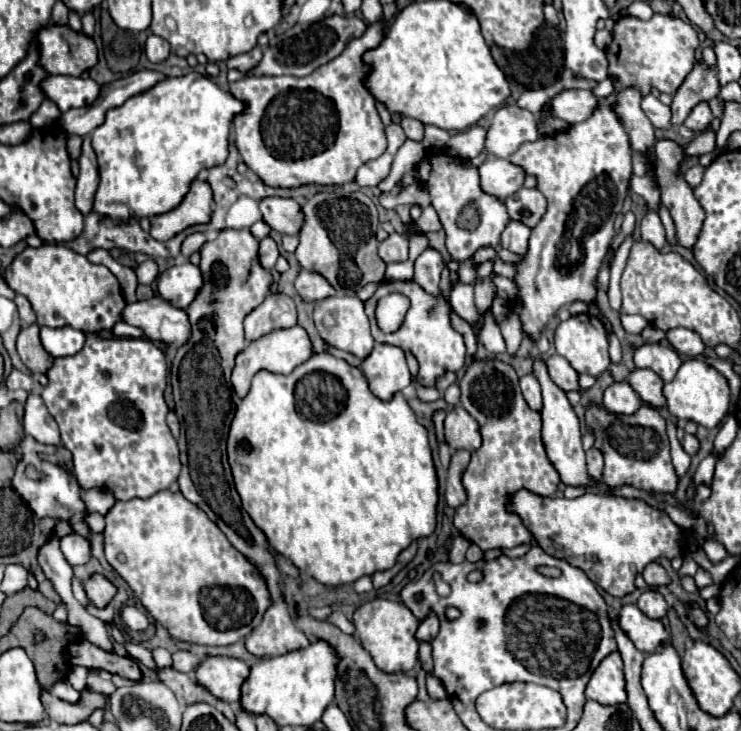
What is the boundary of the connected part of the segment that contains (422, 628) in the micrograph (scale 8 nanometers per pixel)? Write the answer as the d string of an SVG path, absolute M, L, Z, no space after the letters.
M429 614L429 616L419 624L415 636L417 636L419 642L431 642L431 640L437 636L437 632L439 632L439 620L437 620L435 614Z

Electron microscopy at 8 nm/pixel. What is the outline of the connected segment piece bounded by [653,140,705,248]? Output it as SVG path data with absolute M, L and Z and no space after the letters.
M661 140L655 144L653 150L653 174L657 180L657 186L661 188L661 204L671 212L671 218L675 222L675 230L677 230L677 242L683 248L693 248L697 242L697 236L701 232L701 224L705 220L705 212L701 208L701 204L697 202L697 198L693 196L691 186L677 174L679 162L683 160L683 150L679 144L671 142L671 140Z

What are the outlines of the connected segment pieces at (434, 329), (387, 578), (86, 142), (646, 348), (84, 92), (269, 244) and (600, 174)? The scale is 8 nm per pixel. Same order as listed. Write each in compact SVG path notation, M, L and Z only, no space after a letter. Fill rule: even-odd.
M413 280L411 282L383 282L379 286L379 290L373 294L371 300L365 302L365 312L371 320L371 332L373 332L373 338L377 342L383 342L383 344L391 344L391 346L399 346L403 350L411 350L419 362L419 384L423 386L433 386L435 378L437 376L443 376L447 370L451 372L457 372L463 368L463 362L465 362L465 344L463 344L463 336L459 332L453 330L451 322L449 322L449 310L447 310L447 304L445 300L439 296L439 298L433 298L429 296L419 284L415 284ZM393 292L399 292L403 296L407 296L411 300L411 308L407 310L407 316L401 324L401 328L393 334L383 334L375 322L375 306L377 306L377 300L379 300L379 294L393 294Z
M397 562L397 564L395 564L393 568L389 568L389 570L375 572L375 574L373 574L373 586L375 586L375 588L381 588L381 586L389 584L389 582L391 582L391 578L393 578L401 568L403 568L403 564L401 564L401 562Z
M87 134L83 138L83 146L81 146L81 156L79 156L79 166L81 166L81 174L77 178L77 190L75 190L75 206L83 212L89 214L91 206L93 206L93 196L99 184L99 172L97 172L97 160L95 160L95 152L91 148L91 136Z
M645 342L639 348L635 348L633 362L637 368L653 370L665 382L673 380L681 366L681 358L677 356L677 352L673 348L663 346L663 344L651 344L651 342Z
M49 76L41 84L47 98L51 98L61 112L69 108L79 108L97 100L101 86L91 78L73 78L73 76Z
M271 236L263 238L263 240L261 240L261 248L259 248L259 260L261 260L261 266L267 268L267 270L273 270L277 256L279 256L279 250L277 250L275 240L273 240Z
M615 94L599 100L599 106L595 110L595 114L579 124L569 126L565 132L557 132L553 136L541 136L541 140L523 144L513 156L509 156L511 164L517 164L519 168L523 168L525 174L531 174L537 178L537 190L547 198L547 214L543 216L543 220L533 228L531 232L531 240L529 240L529 252L525 254L523 262L517 268L517 276L515 276L515 284L519 286L519 294L517 294L517 302L521 302L521 320L523 320L523 330L525 334L531 336L531 340L537 340L545 328L545 324L549 322L549 318L565 304L571 304L575 300L583 300L587 304L591 304L591 314L601 318L601 312L595 304L595 280L597 280L597 272L601 268L601 262L607 254L607 248L611 244L611 238L615 236L615 228L613 228L613 220L615 214L623 208L623 200L627 196L627 184L631 178L631 146L629 146L629 136L623 128L623 124L619 122L619 118L613 114L611 106L615 102ZM591 184L593 190L593 206L595 206L595 216L599 218L599 226L591 232L585 234L583 244L581 244L581 258L577 262L569 262L569 264L561 264L559 262L559 248L563 242L563 234L565 234L565 226L567 220L571 218L573 212L573 204L575 198L579 196L579 192Z

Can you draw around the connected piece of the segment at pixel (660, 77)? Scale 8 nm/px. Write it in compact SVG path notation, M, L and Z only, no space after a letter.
M655 14L651 20L621 16L613 26L613 42L607 48L609 76L615 80L615 92L635 86L643 96L649 94L649 88L675 94L675 90L695 66L697 46L699 40L695 28L677 16Z

